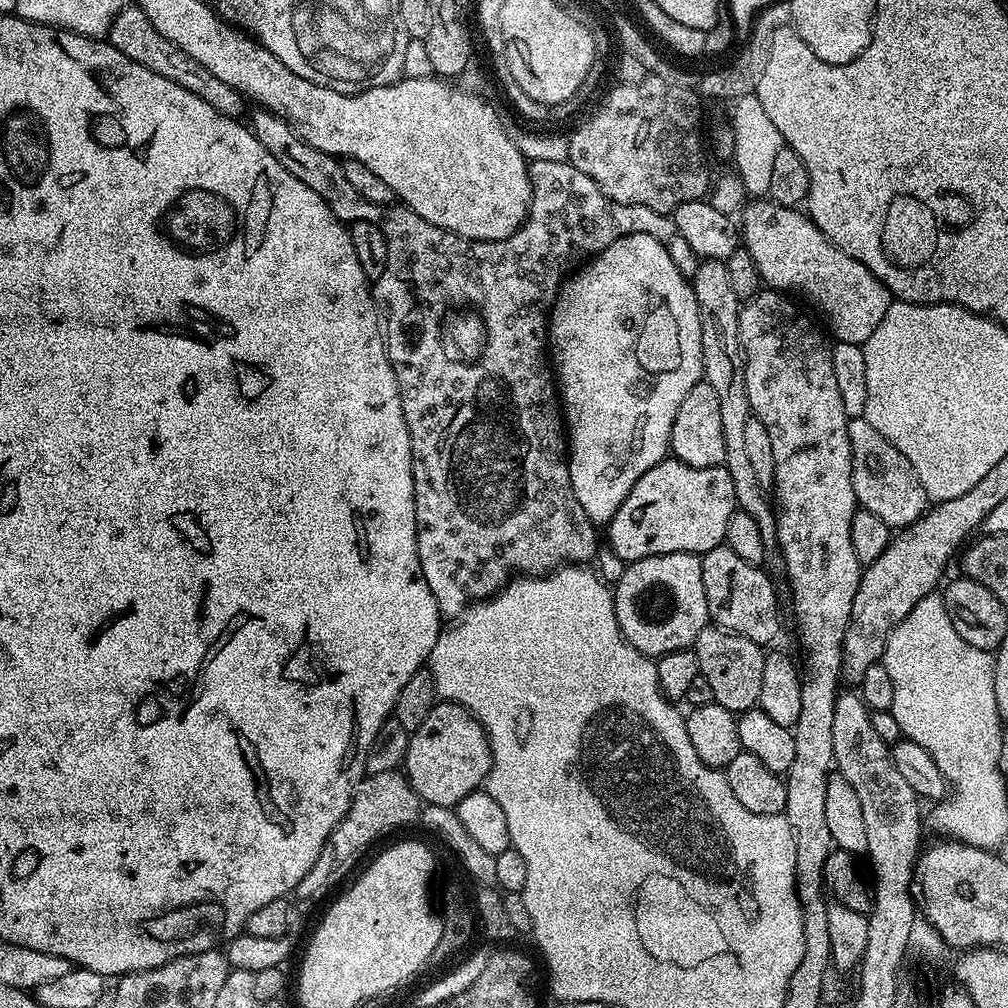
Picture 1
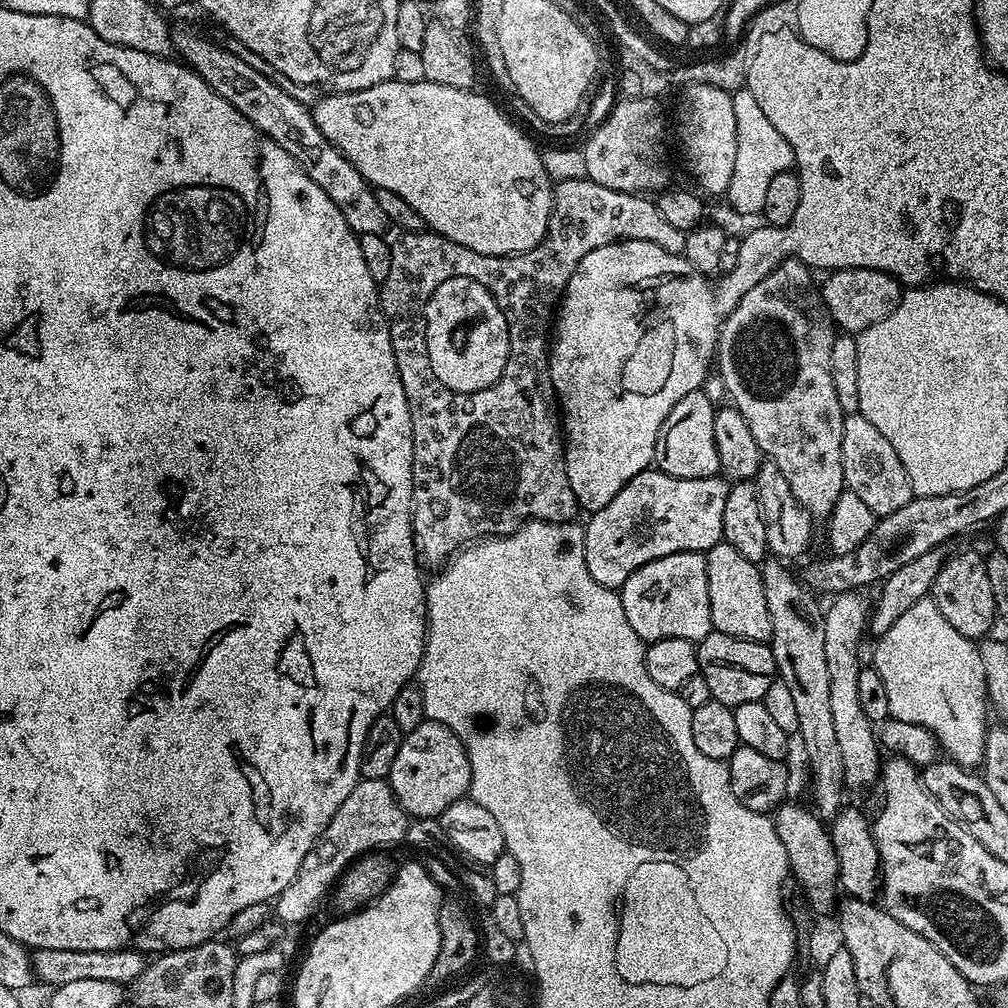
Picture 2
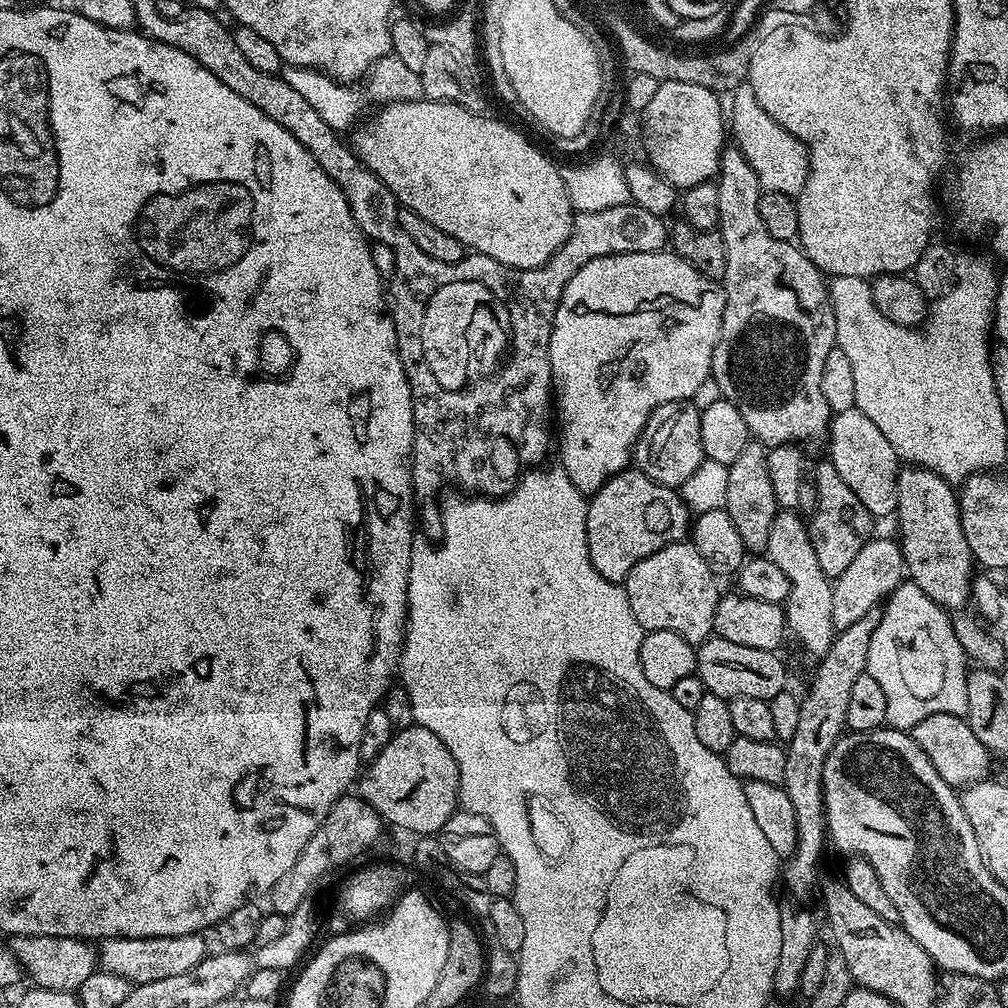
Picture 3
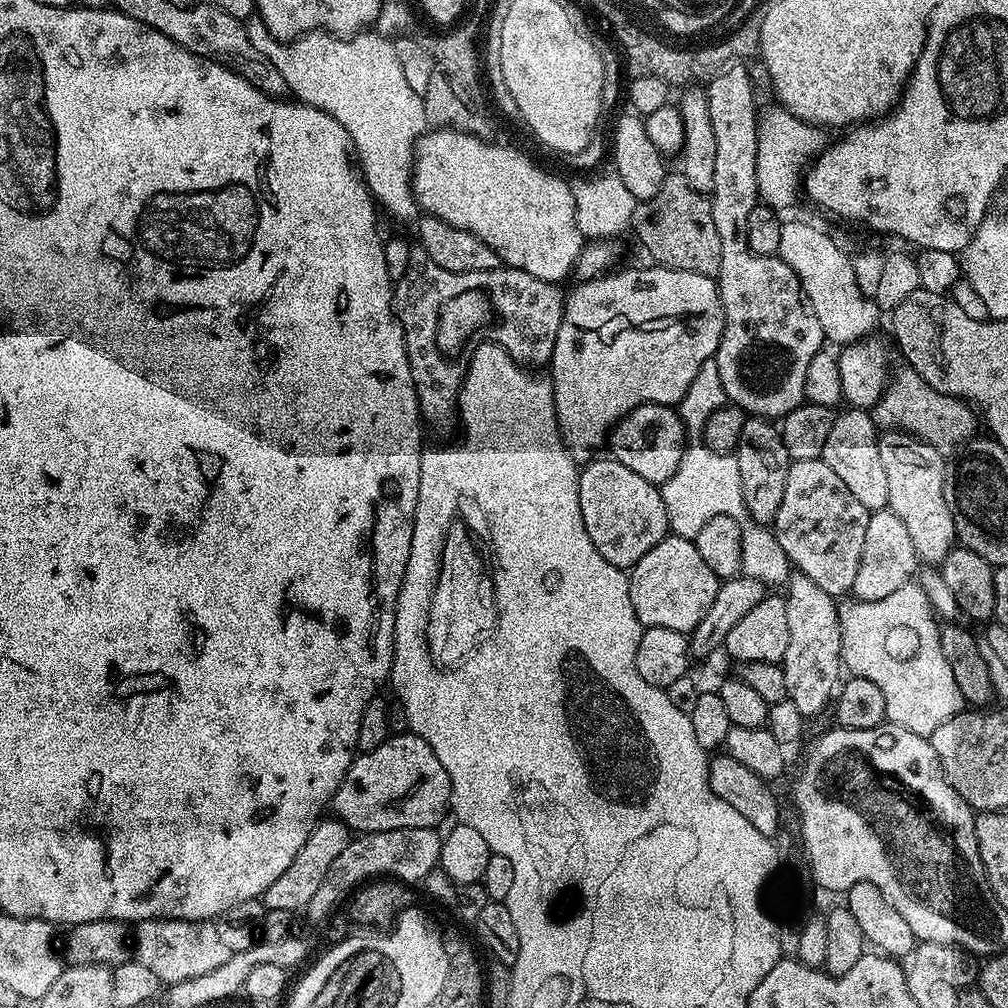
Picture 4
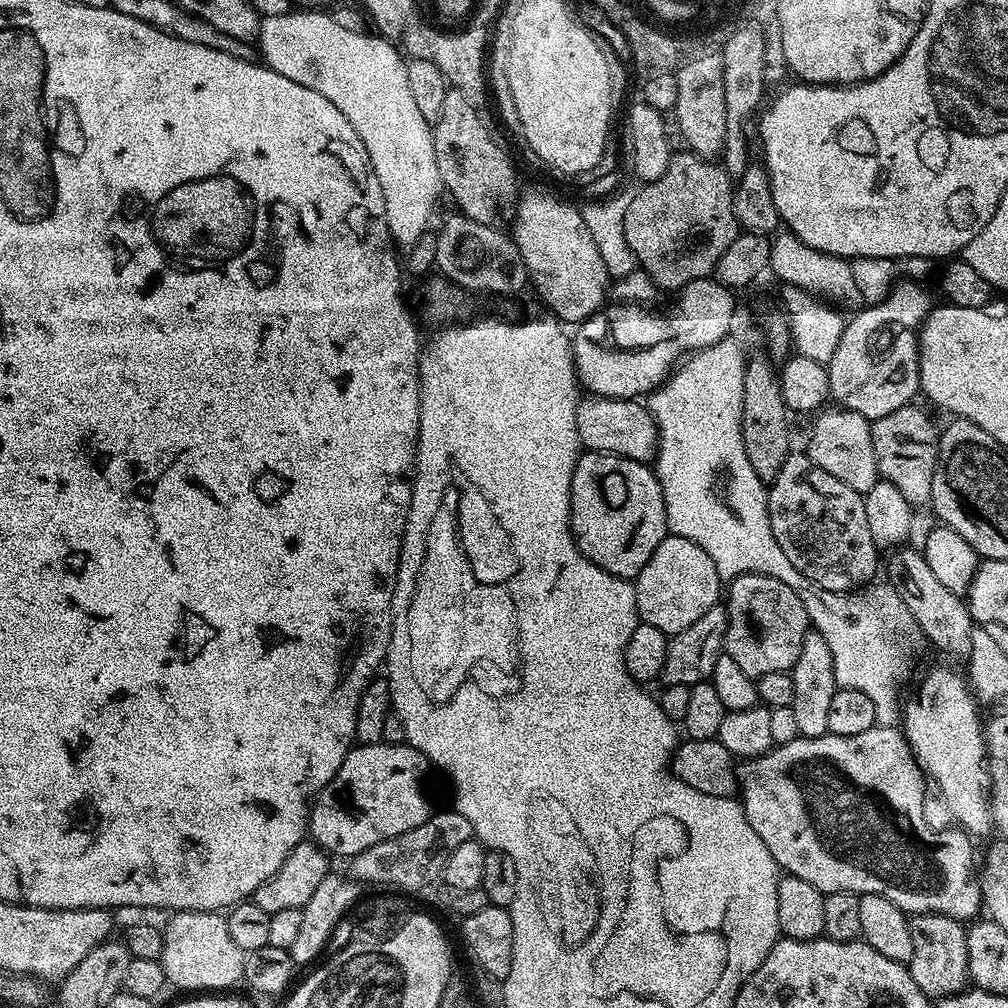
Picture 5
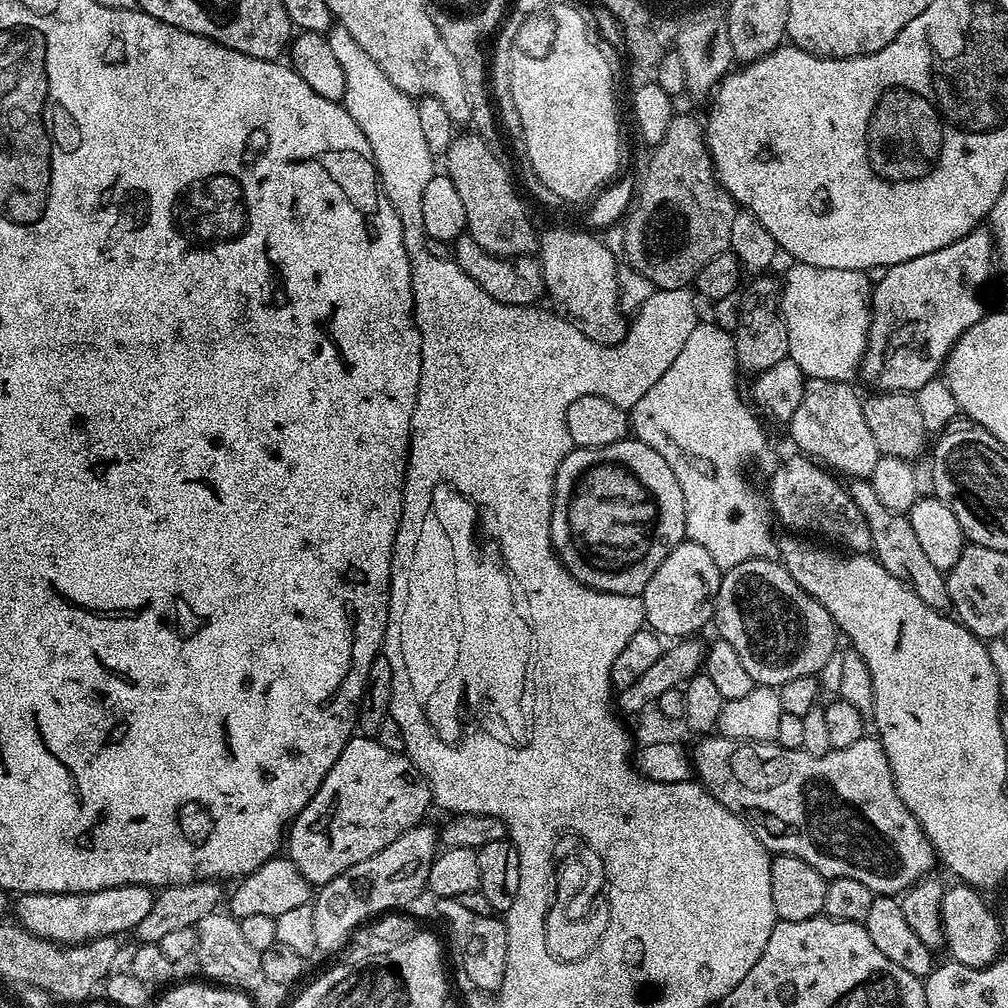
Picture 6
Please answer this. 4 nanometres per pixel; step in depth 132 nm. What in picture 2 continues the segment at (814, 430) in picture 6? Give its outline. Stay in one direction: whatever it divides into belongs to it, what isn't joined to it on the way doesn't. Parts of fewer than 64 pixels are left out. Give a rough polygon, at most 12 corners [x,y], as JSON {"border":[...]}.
{"border":[[859,414],[842,426],[847,491],[877,518],[913,498],[894,446]]}

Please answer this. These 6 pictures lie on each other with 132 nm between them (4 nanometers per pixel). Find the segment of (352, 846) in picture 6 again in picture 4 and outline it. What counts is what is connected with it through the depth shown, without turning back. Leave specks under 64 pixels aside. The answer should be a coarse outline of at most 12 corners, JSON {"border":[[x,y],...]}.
{"border":[[411,730],[360,752],[332,795],[356,834],[436,828],[446,766]]}

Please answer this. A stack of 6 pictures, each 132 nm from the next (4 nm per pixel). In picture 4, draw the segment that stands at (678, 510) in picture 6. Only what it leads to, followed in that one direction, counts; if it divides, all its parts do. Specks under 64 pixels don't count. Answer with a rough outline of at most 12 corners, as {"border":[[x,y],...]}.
{"border":[[605,458],[579,469],[598,554],[631,570],[669,535],[657,485]]}

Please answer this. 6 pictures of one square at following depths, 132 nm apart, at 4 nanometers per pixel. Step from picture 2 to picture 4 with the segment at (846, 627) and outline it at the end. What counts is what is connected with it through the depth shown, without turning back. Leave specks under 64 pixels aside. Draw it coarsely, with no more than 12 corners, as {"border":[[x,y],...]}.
{"border":[[888,507],[866,522],[851,595],[878,602],[915,577],[906,526]]}

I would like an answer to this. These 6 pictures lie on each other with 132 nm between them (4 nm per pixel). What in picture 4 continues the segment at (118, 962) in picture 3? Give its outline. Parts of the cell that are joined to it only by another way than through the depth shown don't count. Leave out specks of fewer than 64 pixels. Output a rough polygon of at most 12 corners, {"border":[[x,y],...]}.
{"border":[[141,920],[135,960],[164,986],[232,956],[211,920]]}

